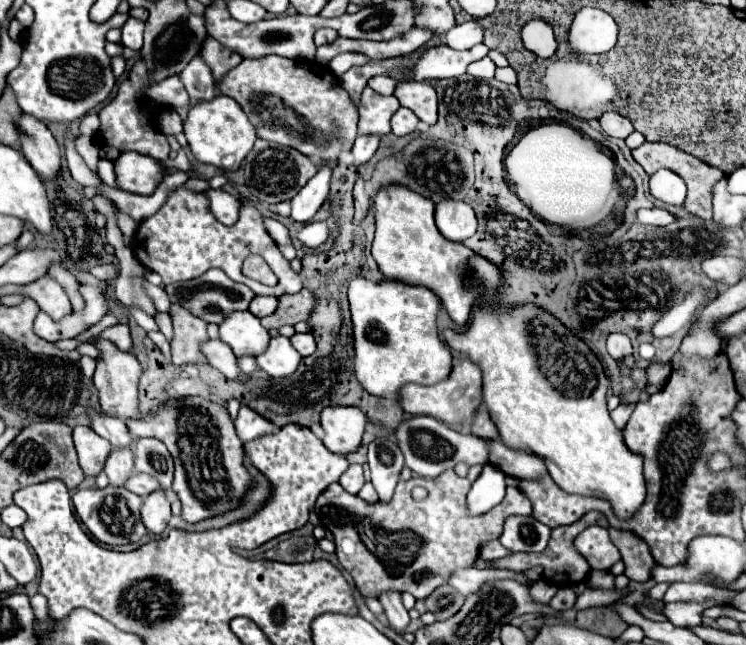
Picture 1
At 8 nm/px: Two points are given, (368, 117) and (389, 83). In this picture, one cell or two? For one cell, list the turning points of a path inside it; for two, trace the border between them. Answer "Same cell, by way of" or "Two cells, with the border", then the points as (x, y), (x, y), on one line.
Two cells, with the border (366, 85), (369, 85), (373, 90), (375, 90), (375, 92), (378, 92), (379, 94), (392, 95)

